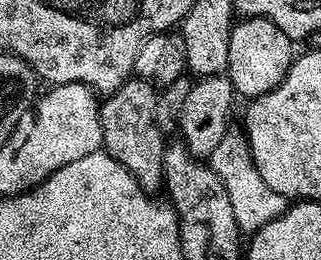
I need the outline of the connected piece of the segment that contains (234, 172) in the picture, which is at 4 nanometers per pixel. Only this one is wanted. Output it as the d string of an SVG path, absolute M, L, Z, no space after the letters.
M230 128L222 141L214 148L208 157L208 163L218 174L220 181L226 187L230 197L230 206L233 207L235 221L243 233L251 234L256 232L266 222L272 221L285 211L288 207L287 197L270 190L266 182L262 181L258 174L256 163L253 161L247 136L243 131Z

